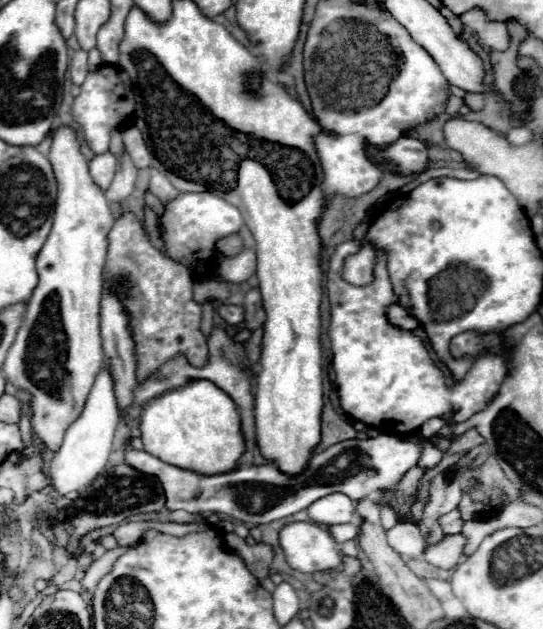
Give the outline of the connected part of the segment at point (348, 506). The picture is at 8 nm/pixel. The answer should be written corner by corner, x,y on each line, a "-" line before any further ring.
329,494
325,498
319,498
317,502
313,502
307,512
311,516
311,520
331,526
331,524
349,524
353,522
353,512
355,502
349,500
349,496
345,494

